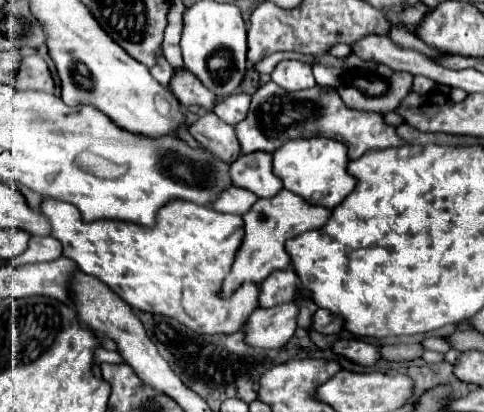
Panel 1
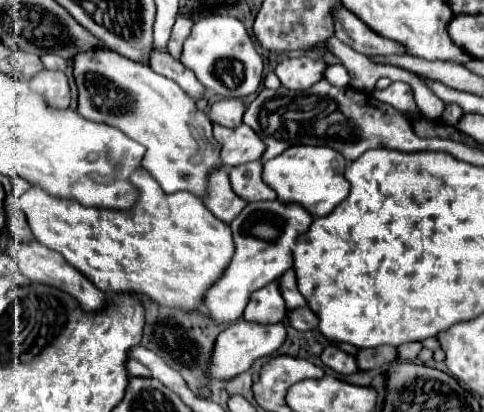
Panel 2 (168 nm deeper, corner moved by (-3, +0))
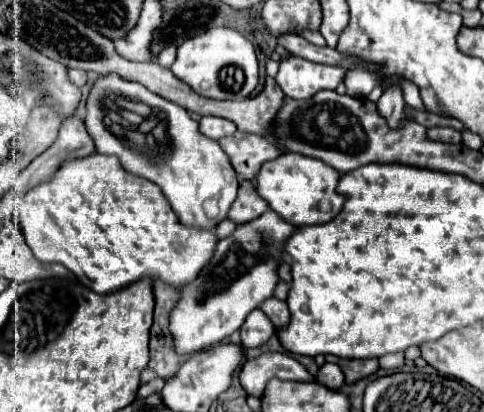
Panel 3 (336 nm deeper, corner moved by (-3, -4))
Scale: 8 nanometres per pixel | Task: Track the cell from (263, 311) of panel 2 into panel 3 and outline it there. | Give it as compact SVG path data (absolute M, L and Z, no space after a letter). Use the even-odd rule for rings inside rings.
M256 308L248 314L246 322L240 328L240 344L246 348L258 348L262 346L270 336L274 334L274 324L262 312Z

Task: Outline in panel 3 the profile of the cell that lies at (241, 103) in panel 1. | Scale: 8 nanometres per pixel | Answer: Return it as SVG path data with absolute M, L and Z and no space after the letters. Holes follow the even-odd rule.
M204 116L200 120L200 134L204 134L206 138L212 138L212 140L220 140L224 136L230 136L234 134L236 128L232 122L226 122L224 118L216 118L216 116Z

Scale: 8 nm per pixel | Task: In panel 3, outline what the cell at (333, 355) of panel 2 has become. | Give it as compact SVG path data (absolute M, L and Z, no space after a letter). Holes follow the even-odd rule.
M324 364L314 376L314 382L326 386L328 390L340 390L344 384L344 374L336 364Z

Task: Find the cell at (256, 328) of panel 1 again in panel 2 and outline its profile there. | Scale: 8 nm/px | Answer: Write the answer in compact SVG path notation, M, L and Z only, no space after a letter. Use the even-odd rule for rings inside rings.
M238 320L234 324L230 324L216 340L214 346L214 358L212 358L212 366L210 366L210 374L216 378L232 378L240 372L246 372L252 362L256 358L268 356L272 352L276 352L286 340L286 326L282 322L276 324L258 324L258 322L246 322L246 320Z

